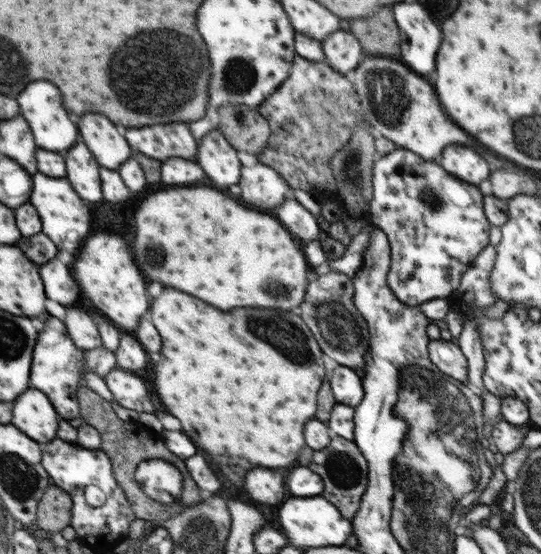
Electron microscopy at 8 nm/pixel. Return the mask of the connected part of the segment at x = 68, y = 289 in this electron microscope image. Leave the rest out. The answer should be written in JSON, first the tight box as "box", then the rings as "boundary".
{"box":[43,258,79,304],"boundary":[[[53,258],[43,264],[43,278],[47,278],[47,294],[51,294],[51,300],[59,304],[71,304],[77,300],[79,288],[71,276],[69,266],[65,266],[61,260]]]}

